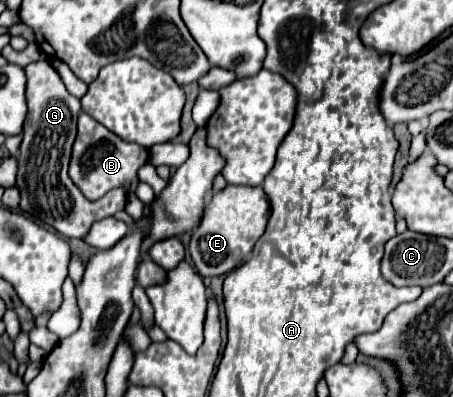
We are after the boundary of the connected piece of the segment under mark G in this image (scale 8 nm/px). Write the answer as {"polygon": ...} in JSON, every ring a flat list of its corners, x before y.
{"polygon":[[35,61,25,67,27,75,27,105,29,113,23,125,23,141,19,149,17,187,21,193,21,211,39,217,51,225,63,237,83,239,91,229,91,223,111,217,125,207,125,191,113,189,97,201,89,201,67,177,67,165,71,157,71,145,77,133,77,117,81,103,63,85,59,73,49,61]]}

